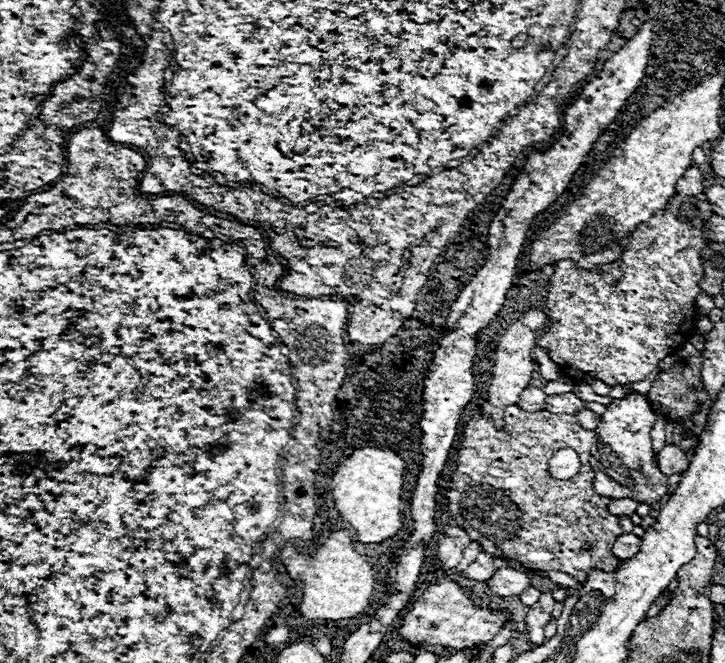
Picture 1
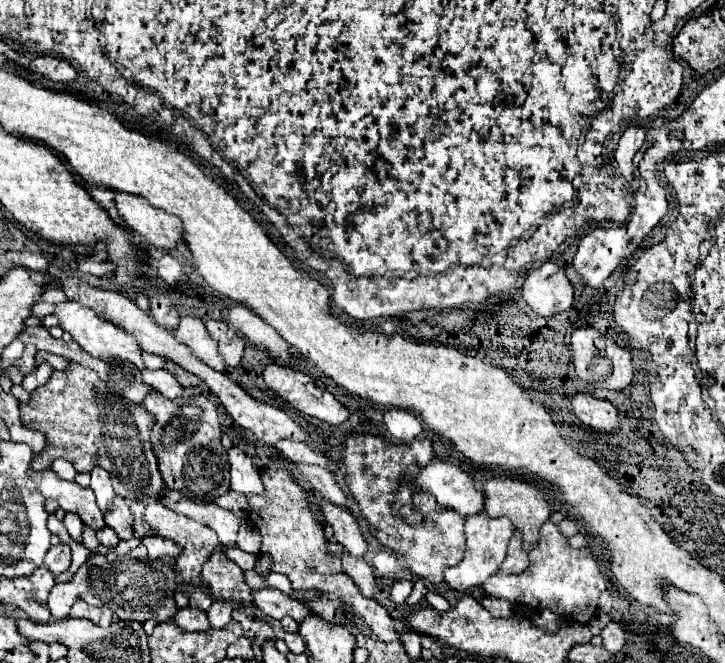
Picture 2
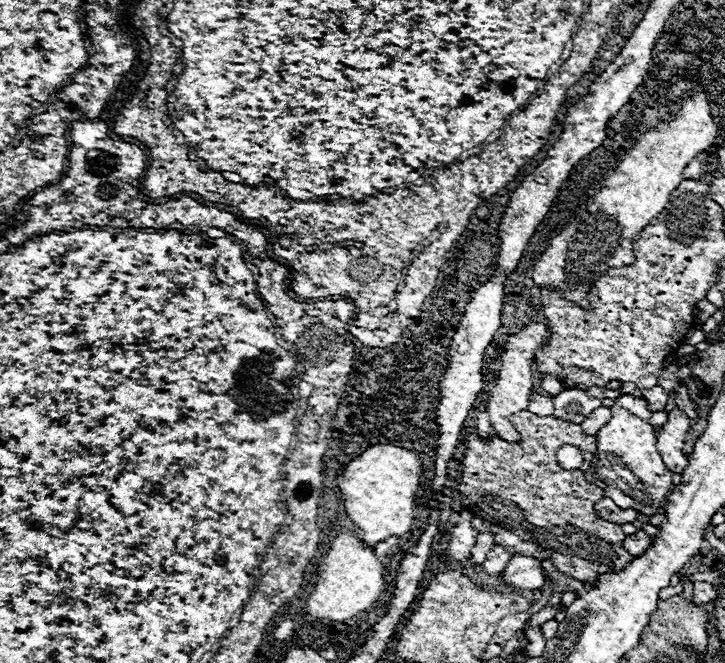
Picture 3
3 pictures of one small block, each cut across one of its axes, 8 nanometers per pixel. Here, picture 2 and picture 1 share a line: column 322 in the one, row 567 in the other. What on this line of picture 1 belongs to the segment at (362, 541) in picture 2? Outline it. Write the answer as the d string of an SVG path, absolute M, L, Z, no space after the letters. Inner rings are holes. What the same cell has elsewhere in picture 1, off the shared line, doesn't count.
M506 566L506 568L496 570L496 576L492 576L488 580L488 586L498 596L518 596L526 588L530 588L532 584L530 584L530 578L526 572L520 572L512 566Z

